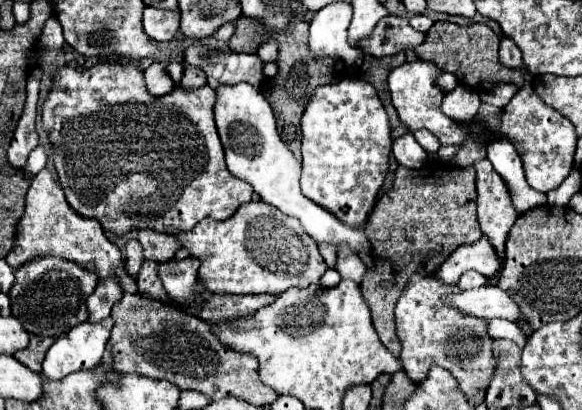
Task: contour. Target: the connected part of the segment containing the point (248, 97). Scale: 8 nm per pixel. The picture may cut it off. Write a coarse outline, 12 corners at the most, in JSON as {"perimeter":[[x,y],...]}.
{"perimeter":[[249,83],[215,89],[227,169],[315,243],[371,251],[299,189],[301,163]]}

